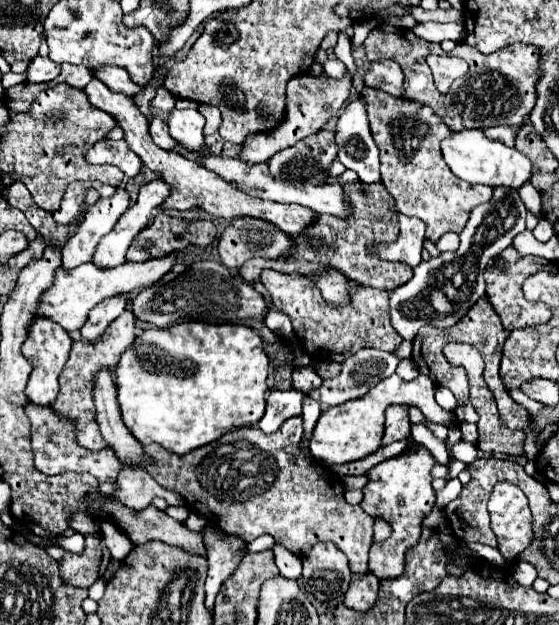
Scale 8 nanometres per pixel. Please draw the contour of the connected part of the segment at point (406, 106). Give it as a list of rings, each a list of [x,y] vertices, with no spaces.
[[[365,87],[361,95],[367,99],[371,133],[381,149],[381,183],[395,199],[397,209],[403,215],[421,219],[427,225],[425,237],[431,241],[437,241],[447,231],[461,233],[469,221],[469,211],[481,203],[487,203],[493,195],[493,189],[487,185],[465,183],[451,173],[441,153],[441,141],[453,131],[435,113],[431,113],[429,125],[423,103],[393,97],[372,87]]]

